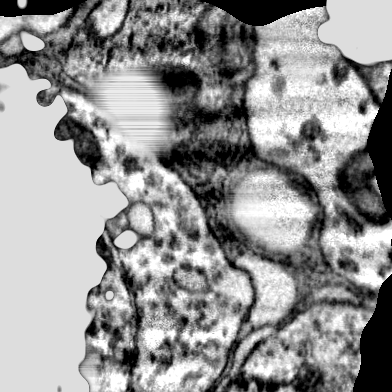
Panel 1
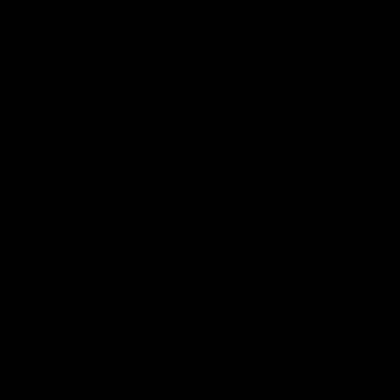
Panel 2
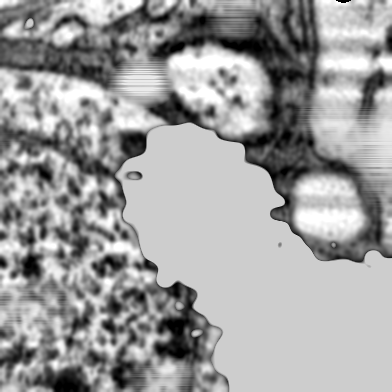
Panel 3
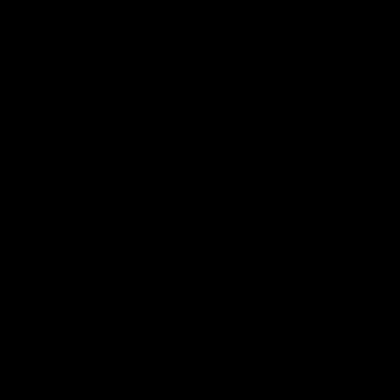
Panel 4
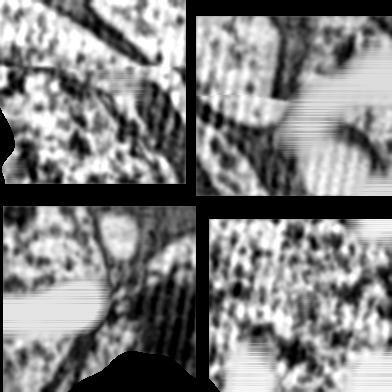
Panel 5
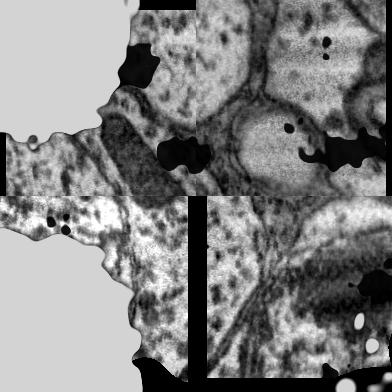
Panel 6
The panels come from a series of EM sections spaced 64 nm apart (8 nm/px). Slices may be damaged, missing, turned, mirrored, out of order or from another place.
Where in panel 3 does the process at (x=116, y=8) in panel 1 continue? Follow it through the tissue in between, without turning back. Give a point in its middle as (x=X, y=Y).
(x=166, y=0)

